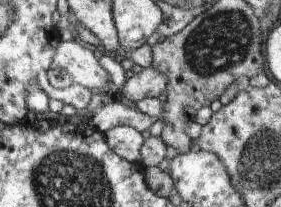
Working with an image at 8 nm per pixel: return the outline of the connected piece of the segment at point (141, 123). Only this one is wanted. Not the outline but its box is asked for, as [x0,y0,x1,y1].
[88,97,156,134]

